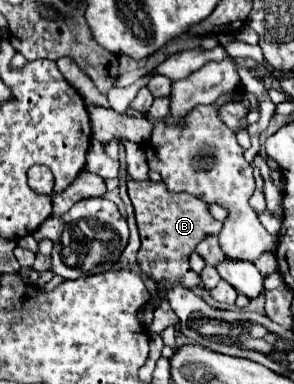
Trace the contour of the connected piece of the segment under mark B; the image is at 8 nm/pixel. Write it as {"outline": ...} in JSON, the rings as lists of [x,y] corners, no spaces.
{"outline":[[[130,175],[128,195],[134,205],[136,223],[142,239],[142,247],[138,251],[140,269],[158,285],[198,287],[200,277],[190,269],[190,255],[206,235],[218,235],[222,231],[222,223],[210,215],[208,203],[192,197],[190,193],[170,193],[162,181],[136,181]]]}

